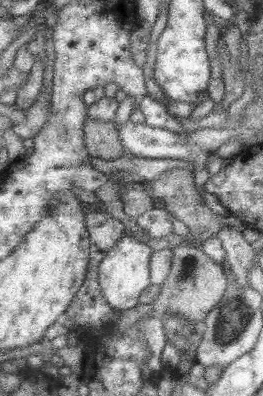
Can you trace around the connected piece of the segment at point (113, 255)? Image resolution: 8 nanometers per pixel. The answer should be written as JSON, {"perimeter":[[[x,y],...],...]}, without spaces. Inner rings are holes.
{"perimeter":[[[127,234],[103,260],[100,272],[102,291],[116,310],[130,310],[142,303],[145,292],[153,285],[152,260],[155,252],[152,245]]]}

